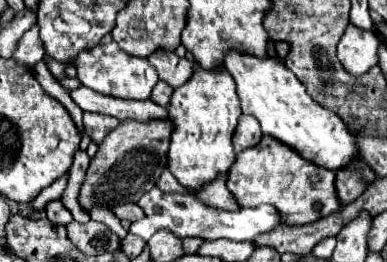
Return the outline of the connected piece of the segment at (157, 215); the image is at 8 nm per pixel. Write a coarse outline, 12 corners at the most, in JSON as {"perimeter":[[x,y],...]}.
{"perimeter":[[149,190],[145,218],[129,232],[159,228],[179,238],[253,240],[283,226],[275,206],[215,210],[193,194]]}

